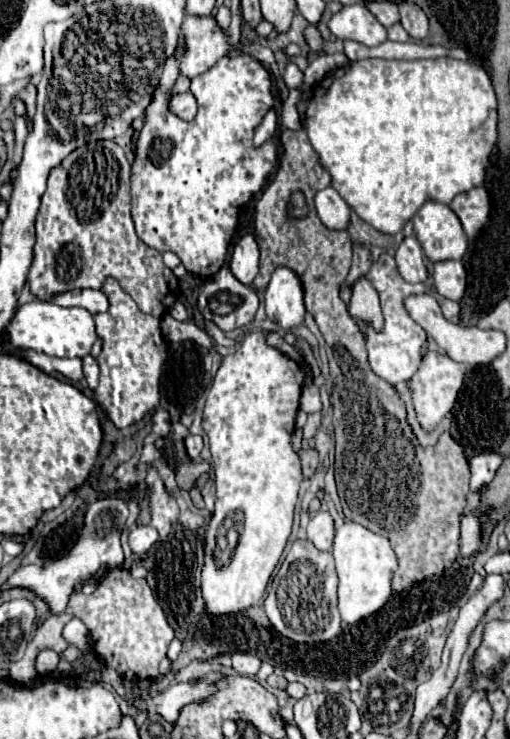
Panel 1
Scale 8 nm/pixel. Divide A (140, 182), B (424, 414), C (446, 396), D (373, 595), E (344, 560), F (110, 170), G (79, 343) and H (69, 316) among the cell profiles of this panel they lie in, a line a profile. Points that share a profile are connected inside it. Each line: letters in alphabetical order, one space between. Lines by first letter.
A
B C
D E
F
G H

